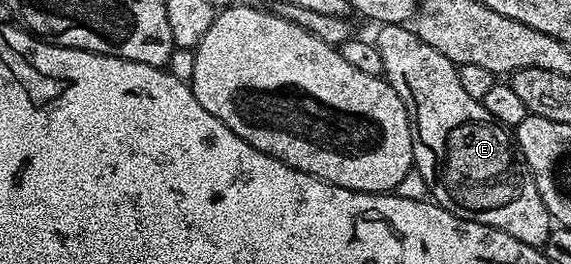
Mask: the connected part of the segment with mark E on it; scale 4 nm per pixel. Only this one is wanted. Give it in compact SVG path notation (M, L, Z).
M408 24L383 25L376 31L375 44L383 59L383 76L391 87L395 87L395 95L403 99L409 112L409 123L413 127L413 163L419 175L427 179L429 197L447 211L468 221L495 227L519 239L519 243L544 246L551 218L510 130L500 125L481 101L467 95L466 89L459 84L457 66L453 61L447 59L447 55L439 55L435 47L423 43Z

